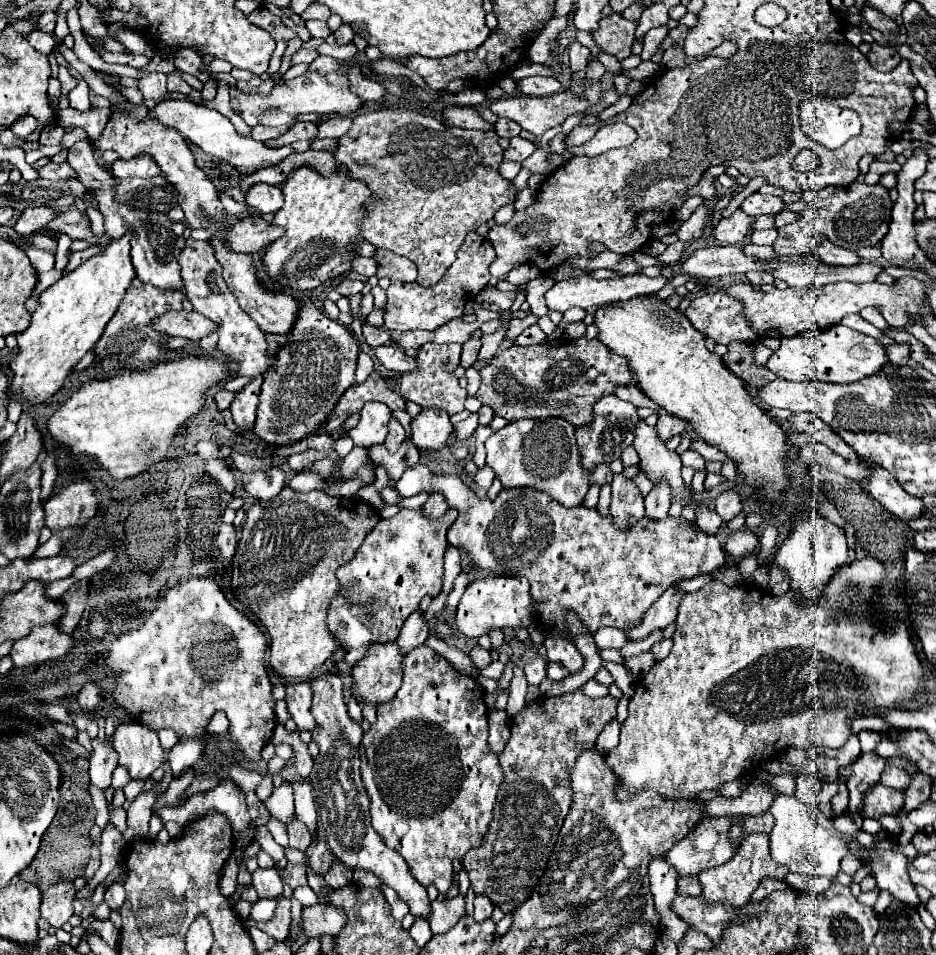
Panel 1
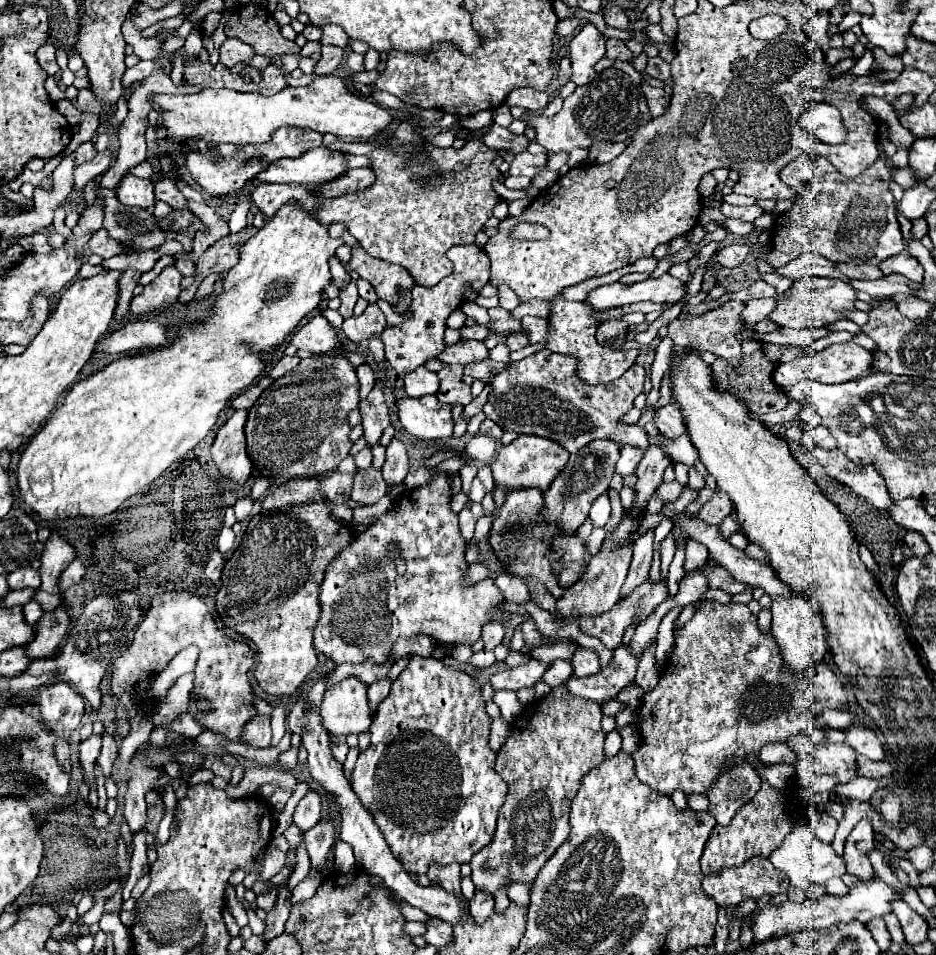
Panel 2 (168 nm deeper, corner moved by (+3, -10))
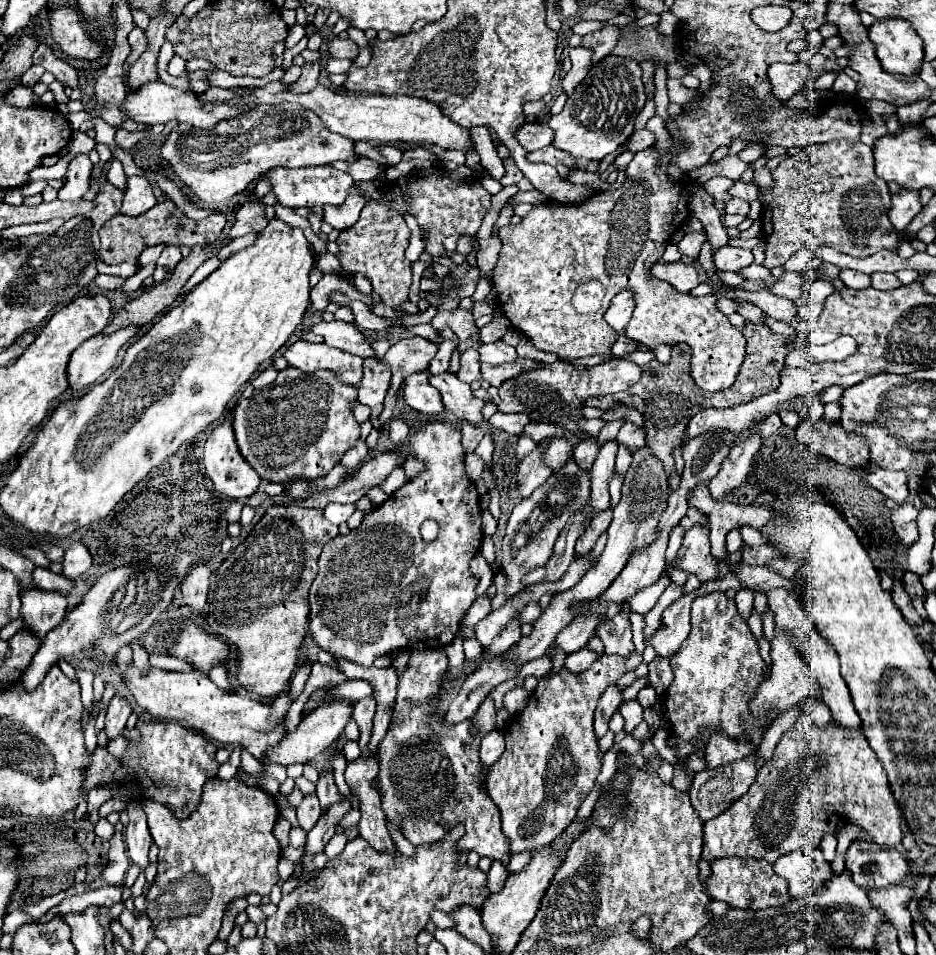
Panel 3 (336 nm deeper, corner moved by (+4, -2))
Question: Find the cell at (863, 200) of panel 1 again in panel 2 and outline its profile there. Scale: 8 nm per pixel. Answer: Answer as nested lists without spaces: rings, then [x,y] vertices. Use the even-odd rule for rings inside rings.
[[[802,154],[780,172],[780,178],[800,196],[794,200],[794,206],[788,212],[774,220],[774,230],[770,230],[772,252],[768,254],[768,262],[772,268],[784,266],[808,252],[818,252],[830,262],[880,264],[888,256],[904,250],[900,224],[896,220],[896,200],[888,190],[892,174],[884,158],[878,158],[860,176],[848,180],[838,174],[838,170],[826,158]],[[810,220],[822,220],[822,226],[814,226],[810,230]]]

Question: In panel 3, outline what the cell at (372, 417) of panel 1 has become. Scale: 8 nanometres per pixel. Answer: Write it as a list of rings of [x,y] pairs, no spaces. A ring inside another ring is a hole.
[[[363,360],[363,380],[357,388],[357,400],[371,408],[371,416],[379,416],[389,390],[391,372],[381,360]]]

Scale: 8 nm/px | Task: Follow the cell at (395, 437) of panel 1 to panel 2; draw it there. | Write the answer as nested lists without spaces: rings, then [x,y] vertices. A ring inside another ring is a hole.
[[[394,436],[386,450],[386,462],[382,466],[382,476],[388,484],[400,484],[408,474],[406,446]]]

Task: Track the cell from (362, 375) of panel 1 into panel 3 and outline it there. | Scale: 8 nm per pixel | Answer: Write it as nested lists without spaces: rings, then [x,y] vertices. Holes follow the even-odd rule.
[[[299,340],[285,350],[285,358],[293,368],[307,374],[317,370],[335,372],[337,380],[347,386],[359,386],[359,380],[363,378],[363,358],[337,348],[327,348],[327,344]]]

